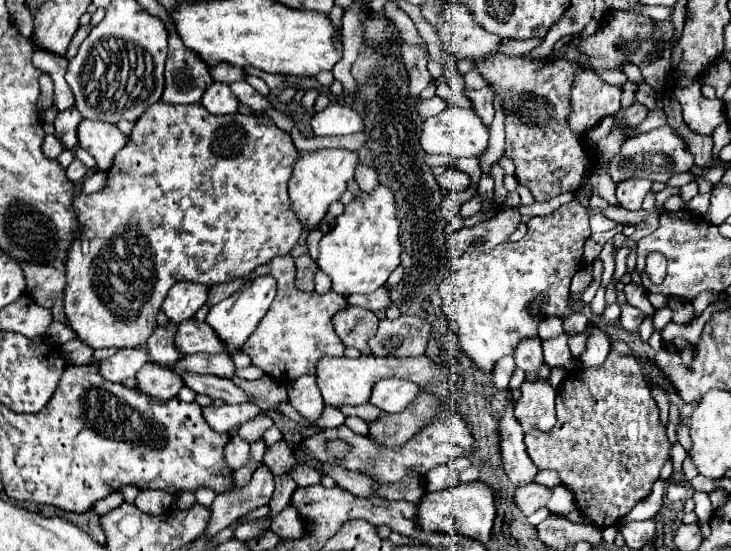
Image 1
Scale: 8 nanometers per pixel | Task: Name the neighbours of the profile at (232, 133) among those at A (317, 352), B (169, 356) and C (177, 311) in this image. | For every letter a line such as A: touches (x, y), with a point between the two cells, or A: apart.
A: touches (273, 257)
B: touches (151, 334)
C: touches (182, 280)

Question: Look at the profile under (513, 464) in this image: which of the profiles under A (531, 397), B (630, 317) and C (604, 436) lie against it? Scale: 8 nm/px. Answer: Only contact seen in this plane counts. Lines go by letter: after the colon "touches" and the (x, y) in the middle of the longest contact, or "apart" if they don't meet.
A: touches (516, 418)
B: apart
C: touches (528, 453)

